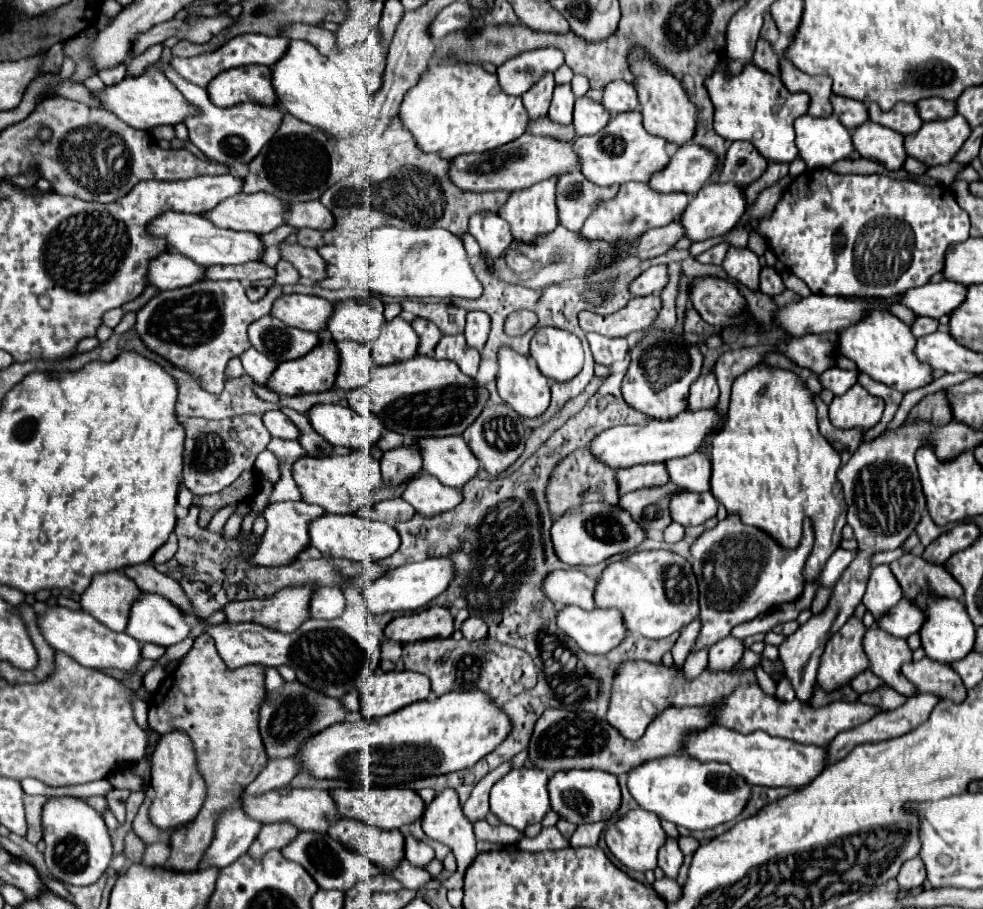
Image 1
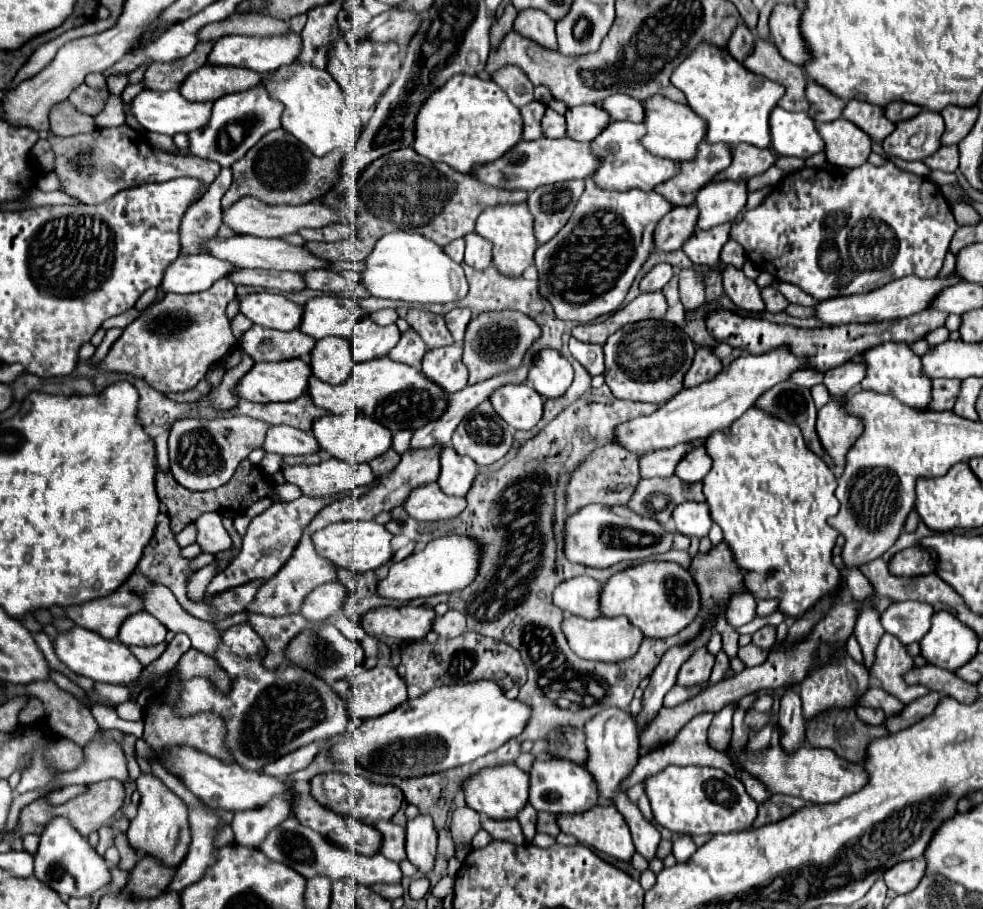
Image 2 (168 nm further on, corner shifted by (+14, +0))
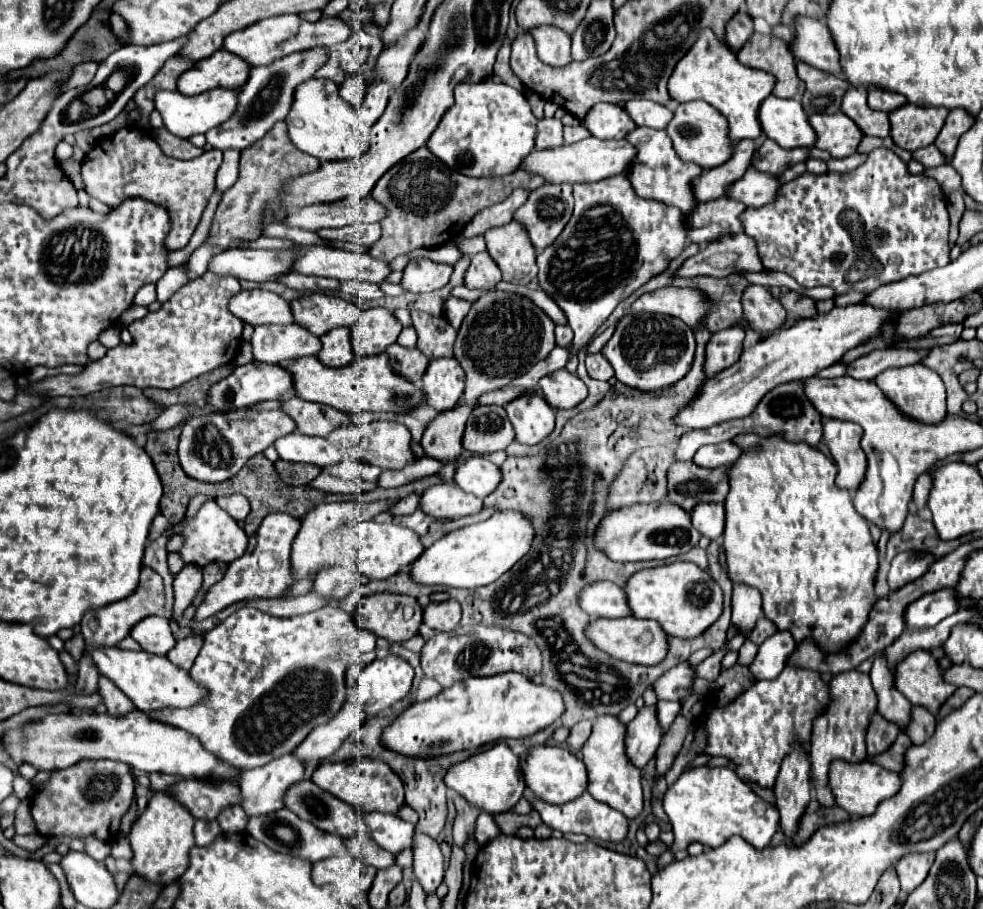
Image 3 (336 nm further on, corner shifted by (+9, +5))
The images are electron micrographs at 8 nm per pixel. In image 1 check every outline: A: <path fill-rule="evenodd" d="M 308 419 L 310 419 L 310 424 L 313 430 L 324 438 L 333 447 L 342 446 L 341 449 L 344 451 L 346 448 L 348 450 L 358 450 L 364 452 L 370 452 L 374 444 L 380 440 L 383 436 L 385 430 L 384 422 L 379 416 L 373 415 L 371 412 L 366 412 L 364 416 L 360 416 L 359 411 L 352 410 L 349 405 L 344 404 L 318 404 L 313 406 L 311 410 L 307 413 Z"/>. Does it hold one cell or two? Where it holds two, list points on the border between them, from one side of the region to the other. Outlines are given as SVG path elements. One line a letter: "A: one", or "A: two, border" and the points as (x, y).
A: one

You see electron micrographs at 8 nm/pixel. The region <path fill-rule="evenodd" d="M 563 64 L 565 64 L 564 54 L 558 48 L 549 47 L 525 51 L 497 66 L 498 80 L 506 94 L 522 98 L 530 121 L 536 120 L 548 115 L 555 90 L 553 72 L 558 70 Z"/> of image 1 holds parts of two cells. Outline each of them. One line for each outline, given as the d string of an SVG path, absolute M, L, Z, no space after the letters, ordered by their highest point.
M549 47L525 51L522 54L516 55L515 58L507 60L504 64L497 66L498 80L506 94L521 97L528 90L532 89L536 81L541 80L545 74L558 70L563 64L565 64L564 54L558 48Z
M547 73L541 80L536 81L531 90L521 96L530 121L548 115L555 90L554 80L553 73Z

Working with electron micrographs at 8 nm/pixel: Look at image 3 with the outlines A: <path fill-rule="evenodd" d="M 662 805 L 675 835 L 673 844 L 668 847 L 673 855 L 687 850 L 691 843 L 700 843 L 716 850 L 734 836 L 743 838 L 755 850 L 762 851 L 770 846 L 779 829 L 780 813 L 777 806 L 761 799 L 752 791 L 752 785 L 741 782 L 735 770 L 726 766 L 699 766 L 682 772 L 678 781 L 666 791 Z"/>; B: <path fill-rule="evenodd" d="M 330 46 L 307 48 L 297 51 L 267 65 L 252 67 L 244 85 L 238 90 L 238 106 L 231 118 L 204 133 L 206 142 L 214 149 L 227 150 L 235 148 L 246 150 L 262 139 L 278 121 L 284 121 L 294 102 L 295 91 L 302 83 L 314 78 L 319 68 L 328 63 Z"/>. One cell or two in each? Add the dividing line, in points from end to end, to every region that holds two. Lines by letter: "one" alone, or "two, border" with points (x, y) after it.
A: one
B: one

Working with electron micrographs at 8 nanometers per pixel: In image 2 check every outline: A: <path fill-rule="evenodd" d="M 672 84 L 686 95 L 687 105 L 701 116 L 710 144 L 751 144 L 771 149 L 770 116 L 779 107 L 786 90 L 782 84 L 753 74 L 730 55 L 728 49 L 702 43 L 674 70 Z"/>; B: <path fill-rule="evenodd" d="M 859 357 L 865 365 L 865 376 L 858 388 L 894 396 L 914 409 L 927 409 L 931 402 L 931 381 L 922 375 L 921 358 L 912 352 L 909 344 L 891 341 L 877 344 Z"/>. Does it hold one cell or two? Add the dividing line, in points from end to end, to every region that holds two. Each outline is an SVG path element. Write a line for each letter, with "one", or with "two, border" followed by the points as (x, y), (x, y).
A: one
B: one

